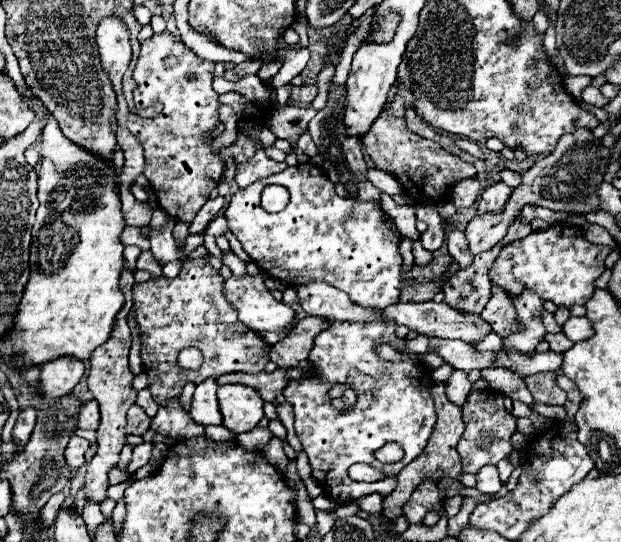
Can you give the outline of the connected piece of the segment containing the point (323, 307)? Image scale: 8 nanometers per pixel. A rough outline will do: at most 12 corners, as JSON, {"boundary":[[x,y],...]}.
{"boundary":[[321,280],[293,286],[309,316],[367,322],[379,314]]}

